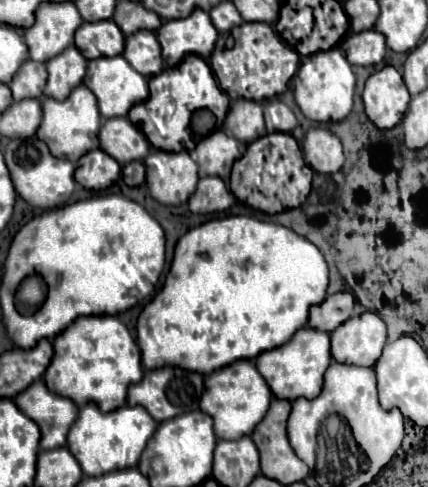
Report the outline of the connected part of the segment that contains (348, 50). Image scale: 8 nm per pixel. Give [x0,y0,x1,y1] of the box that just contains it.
[340,29,386,65]

